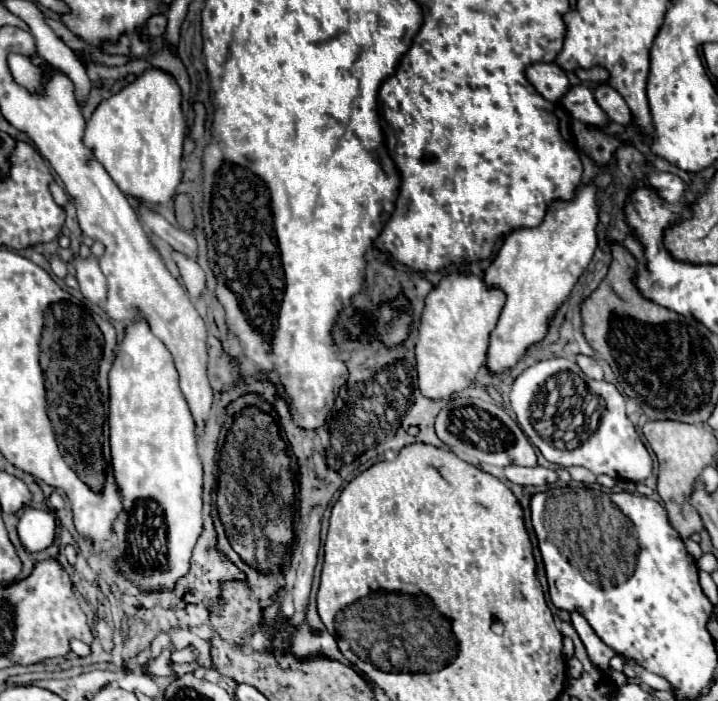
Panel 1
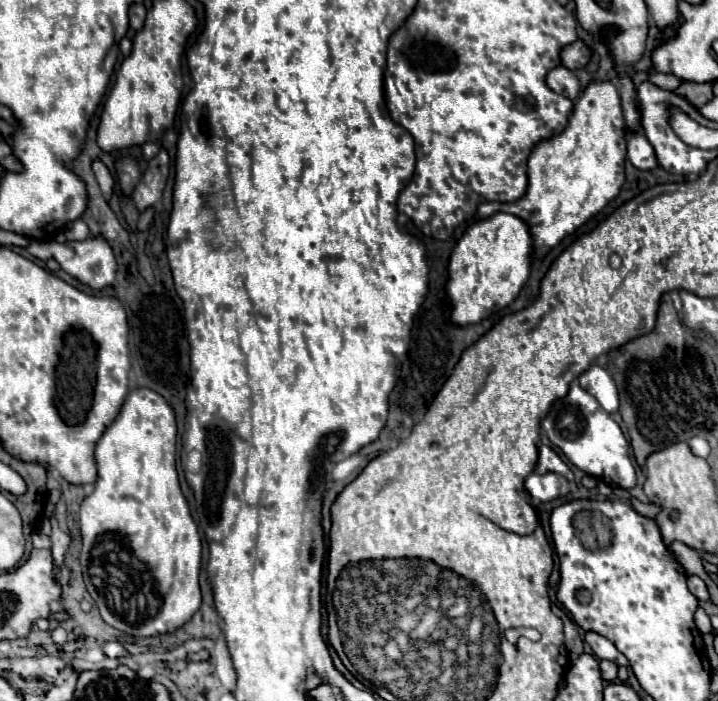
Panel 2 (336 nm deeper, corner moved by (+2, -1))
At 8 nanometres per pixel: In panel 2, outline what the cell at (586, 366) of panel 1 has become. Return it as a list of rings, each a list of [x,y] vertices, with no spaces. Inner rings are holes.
[[[593,364],[591,368],[587,368],[587,370],[579,376],[579,384],[581,384],[587,392],[591,392],[607,412],[613,414],[613,412],[619,408],[617,386],[615,386],[611,374],[609,374],[605,368]]]

